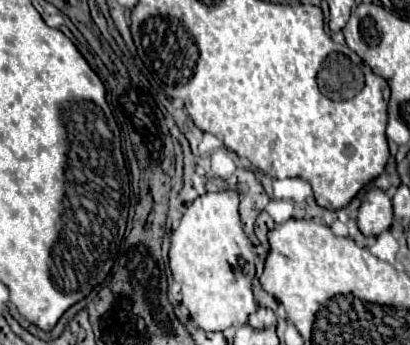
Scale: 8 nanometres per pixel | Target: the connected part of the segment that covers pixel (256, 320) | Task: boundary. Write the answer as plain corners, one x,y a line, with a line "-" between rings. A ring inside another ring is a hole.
260,306
253,314
249,316
248,323
255,329
263,329
275,325
277,317
275,313
266,307

